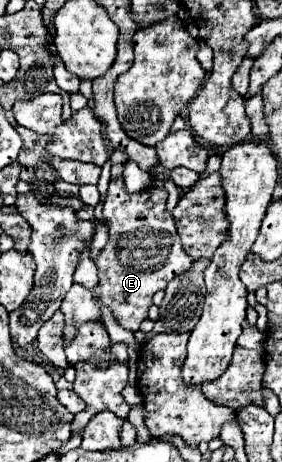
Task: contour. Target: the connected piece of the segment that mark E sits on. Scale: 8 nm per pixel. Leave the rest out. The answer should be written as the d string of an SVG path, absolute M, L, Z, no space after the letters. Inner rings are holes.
M122 177L120 179L112 179L110 181L110 187L108 187L108 195L106 195L106 201L104 201L104 217L106 217L106 223L110 227L110 239L106 243L106 247L98 253L98 257L94 259L94 263L98 265L98 275L100 275L100 281L94 289L86 289L84 285L80 283L74 283L72 289L66 293L64 301L62 301L62 307L60 311L64 313L64 341L70 343L78 331L78 327L82 323L88 323L88 321L100 321L102 319L102 305L108 305L108 309L112 311L114 319L128 331L138 331L140 323L148 317L148 309L152 305L152 295L160 289L166 289L168 281L176 275L180 275L182 271L190 269L192 267L192 259L190 255L186 255L186 251L182 251L182 243L180 243L180 235L176 231L176 223L172 219L172 215L166 211L166 197L168 193L164 189L156 189L156 187L150 187L150 189L144 189L136 195L130 195L126 193L124 189L124 183L122 183ZM148 235L158 235L154 237L154 241L146 243L146 239L150 239Z

